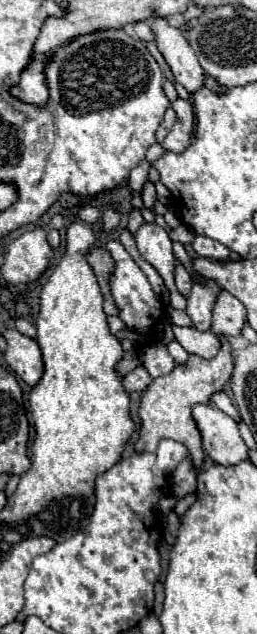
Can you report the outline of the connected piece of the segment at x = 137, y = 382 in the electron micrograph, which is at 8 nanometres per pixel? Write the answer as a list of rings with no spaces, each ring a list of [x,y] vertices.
[[[138,365],[134,371],[130,371],[130,373],[124,377],[124,381],[122,381],[126,393],[144,391],[144,387],[148,387],[148,383],[152,383],[152,377],[148,375],[148,371],[146,371],[142,365]]]

